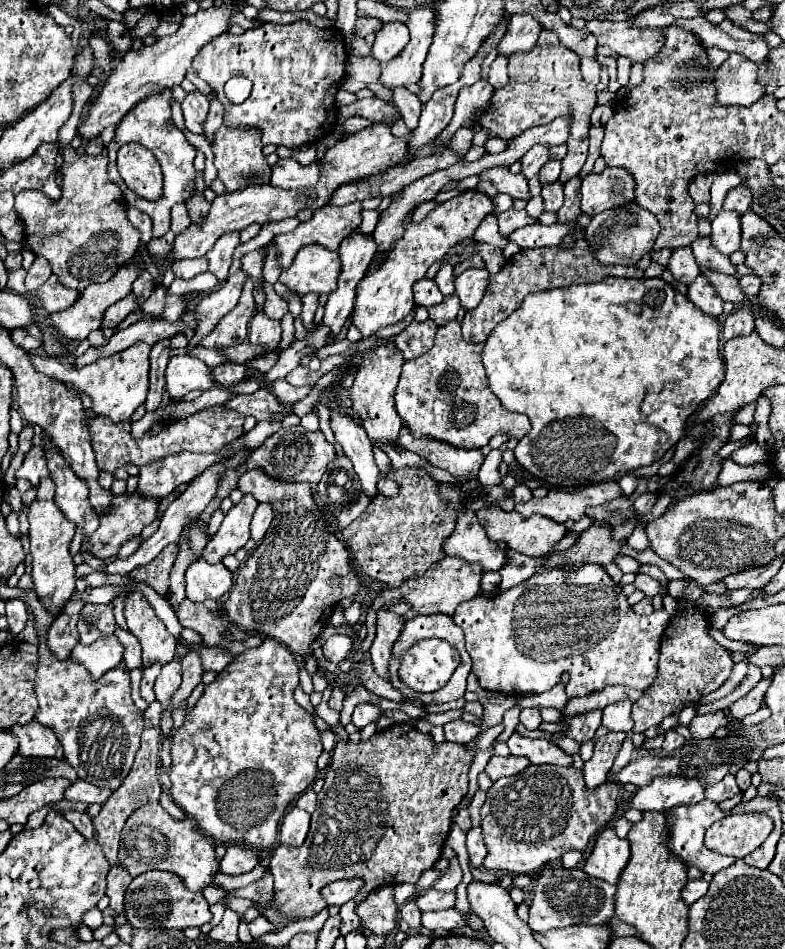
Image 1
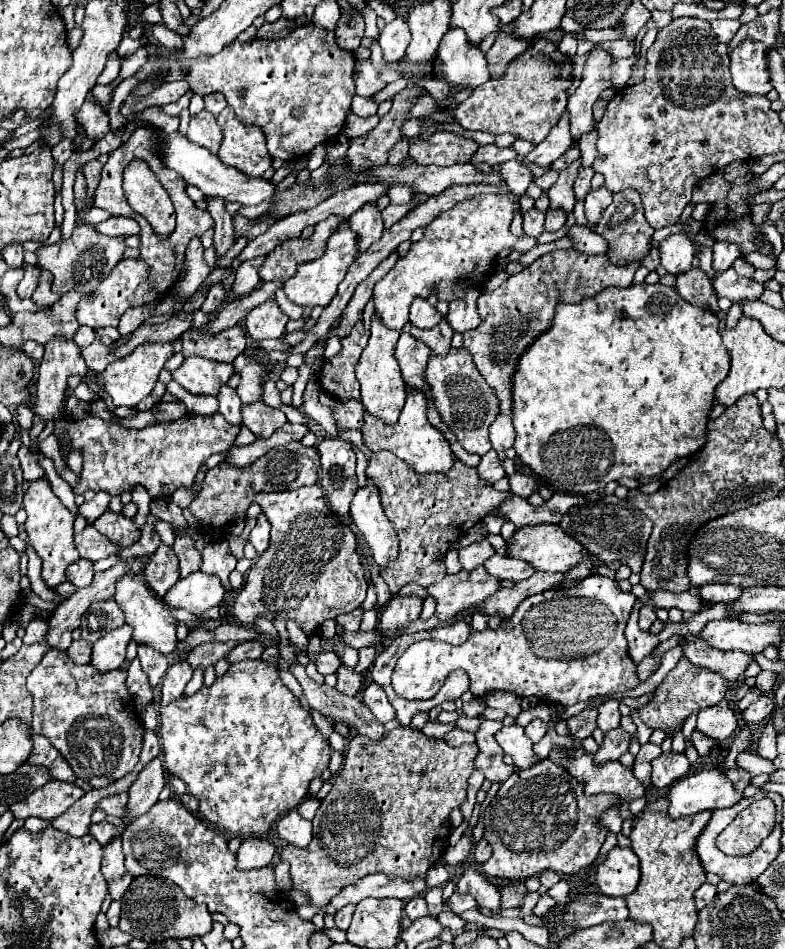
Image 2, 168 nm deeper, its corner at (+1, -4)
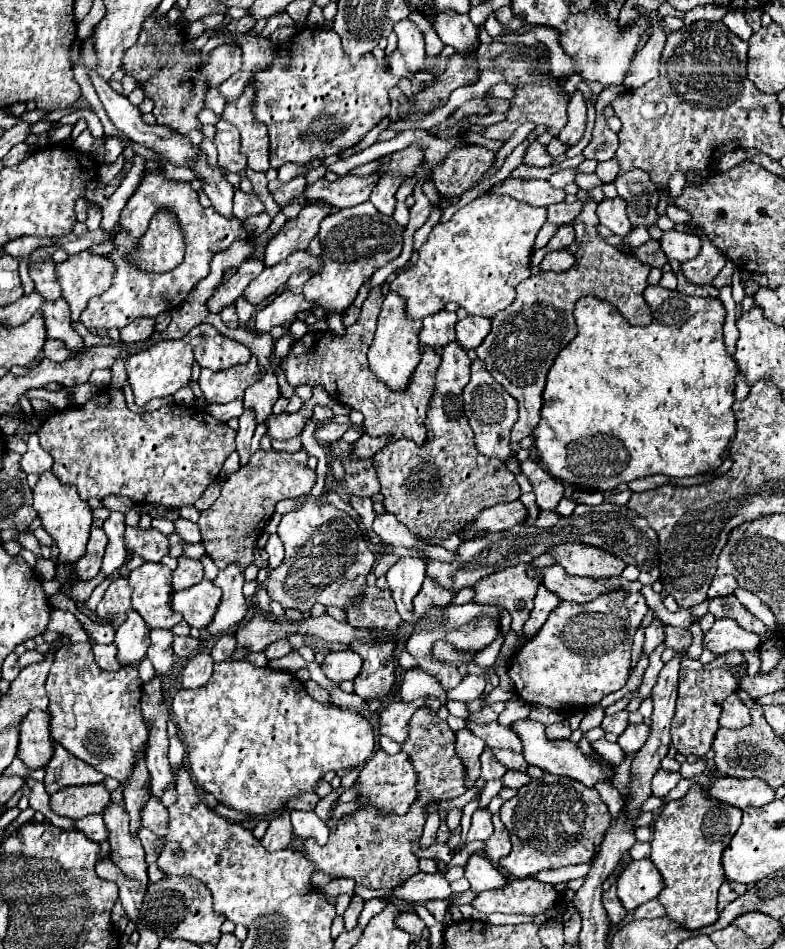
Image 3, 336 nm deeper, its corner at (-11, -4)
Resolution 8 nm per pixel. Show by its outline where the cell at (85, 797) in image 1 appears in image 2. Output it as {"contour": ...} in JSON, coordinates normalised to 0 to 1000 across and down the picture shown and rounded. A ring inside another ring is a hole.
{"contour":[[[148,836],[148,838],[138,838],[138,840],[127,842],[125,852],[130,852],[135,859],[155,861],[161,846],[163,846],[163,836]]]}

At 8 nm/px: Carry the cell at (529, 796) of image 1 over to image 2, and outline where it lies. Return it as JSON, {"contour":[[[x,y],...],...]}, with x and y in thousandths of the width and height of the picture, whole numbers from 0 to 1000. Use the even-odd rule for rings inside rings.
{"contour":[[[701,800],[675,808],[657,810],[647,823],[642,823],[617,855],[617,884],[627,890],[627,903],[614,909],[614,918],[627,926],[650,926],[665,928],[683,924],[696,916],[703,916],[716,922],[734,922],[762,903],[762,897],[775,880],[764,869],[764,859],[787,846],[785,838],[744,838],[744,827],[736,821],[729,821],[724,812],[708,806]]]}

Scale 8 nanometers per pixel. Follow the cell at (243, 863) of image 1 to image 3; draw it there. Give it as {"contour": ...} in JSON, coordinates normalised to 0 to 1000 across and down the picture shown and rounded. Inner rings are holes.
{"contour":[[[359,852],[352,857],[344,865],[344,871],[334,884],[334,890],[344,898],[363,895],[371,887],[372,869],[369,865],[369,855]]]}

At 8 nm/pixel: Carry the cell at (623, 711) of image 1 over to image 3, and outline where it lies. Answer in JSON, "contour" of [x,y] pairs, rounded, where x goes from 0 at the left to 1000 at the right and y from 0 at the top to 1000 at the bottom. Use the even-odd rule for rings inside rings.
{"contour":[[[790,749],[785,753],[772,753],[769,760],[767,760],[767,768],[772,772],[790,774],[797,766],[800,766],[800,749]]]}

